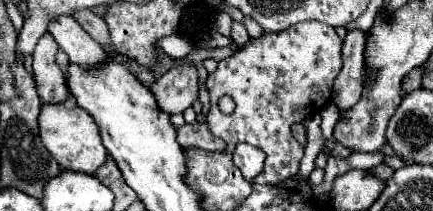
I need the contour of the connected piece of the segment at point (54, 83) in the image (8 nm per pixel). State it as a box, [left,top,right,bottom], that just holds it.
[32,33,68,103]

